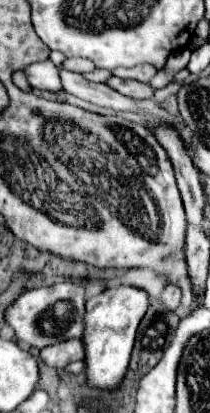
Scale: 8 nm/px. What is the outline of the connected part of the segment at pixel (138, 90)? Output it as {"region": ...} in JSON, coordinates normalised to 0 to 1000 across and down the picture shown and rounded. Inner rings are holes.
{"region":[[[529,186],[529,191],[500,196],[500,206],[519,206],[529,215],[548,215],[586,230],[643,235],[643,240],[719,240],[719,230],[729,230],[729,215],[700,201],[662,201],[662,196],[633,196],[633,191]]]}

